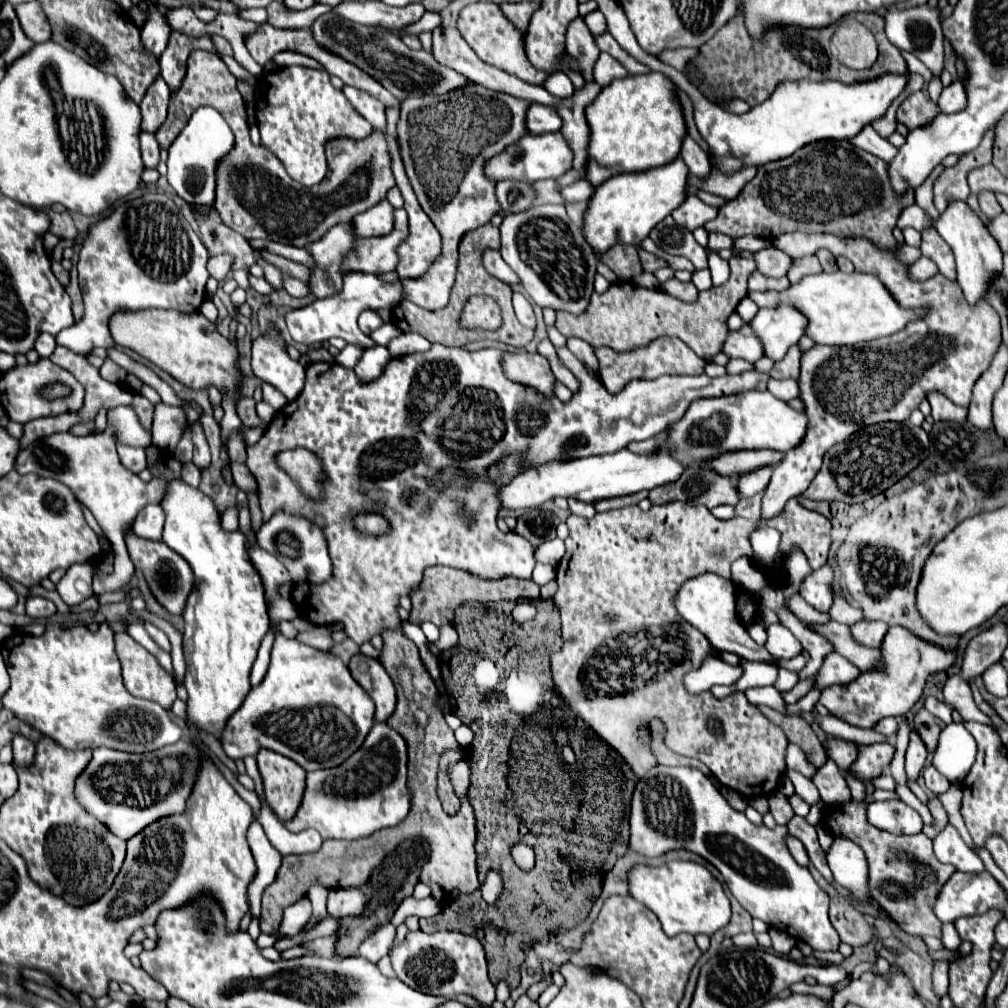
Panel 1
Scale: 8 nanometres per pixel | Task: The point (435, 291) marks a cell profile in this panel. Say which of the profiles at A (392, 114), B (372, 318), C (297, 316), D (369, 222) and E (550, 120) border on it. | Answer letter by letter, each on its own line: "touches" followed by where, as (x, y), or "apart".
A: touches (397, 129)
B: apart
C: touches (403, 289)
D: apart
E: touches (526, 118)

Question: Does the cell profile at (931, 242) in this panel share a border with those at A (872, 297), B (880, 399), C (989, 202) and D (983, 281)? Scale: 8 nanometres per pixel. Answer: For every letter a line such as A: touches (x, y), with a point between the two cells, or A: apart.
A: apart
B: touches (946, 277)
C: apart
D: touches (950, 248)

